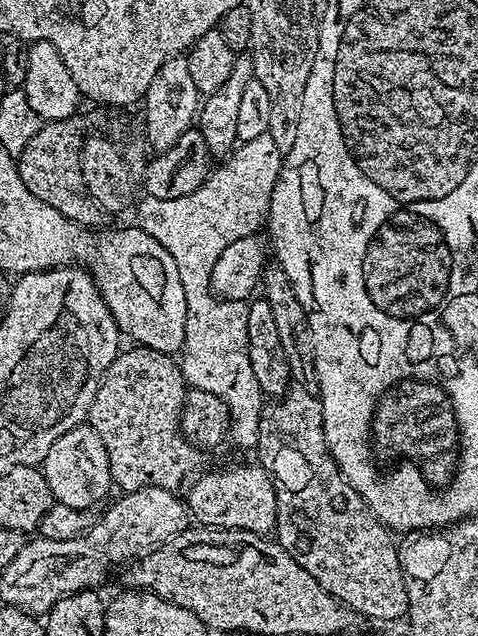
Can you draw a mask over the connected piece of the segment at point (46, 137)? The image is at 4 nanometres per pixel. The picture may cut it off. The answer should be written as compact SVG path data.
M82 117L43 122L40 131L28 141L27 147L23 149L21 155L17 156L16 162L24 185L28 185L28 189L36 193L40 201L52 205L52 209L64 213L64 217L68 217L79 227L102 229L107 226L105 223L112 219L112 215L111 212L103 211L97 205L91 205L90 194L84 185L82 130L85 127L86 123Z

